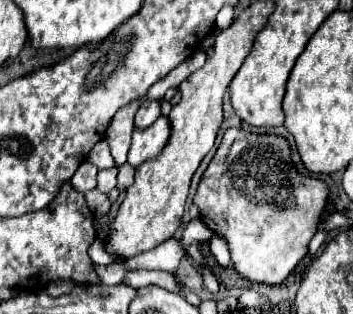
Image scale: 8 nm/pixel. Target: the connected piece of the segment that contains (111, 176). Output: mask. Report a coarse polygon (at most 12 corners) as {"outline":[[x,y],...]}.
{"outline":[[99,169],[97,189],[109,193],[117,185],[117,169]]}

